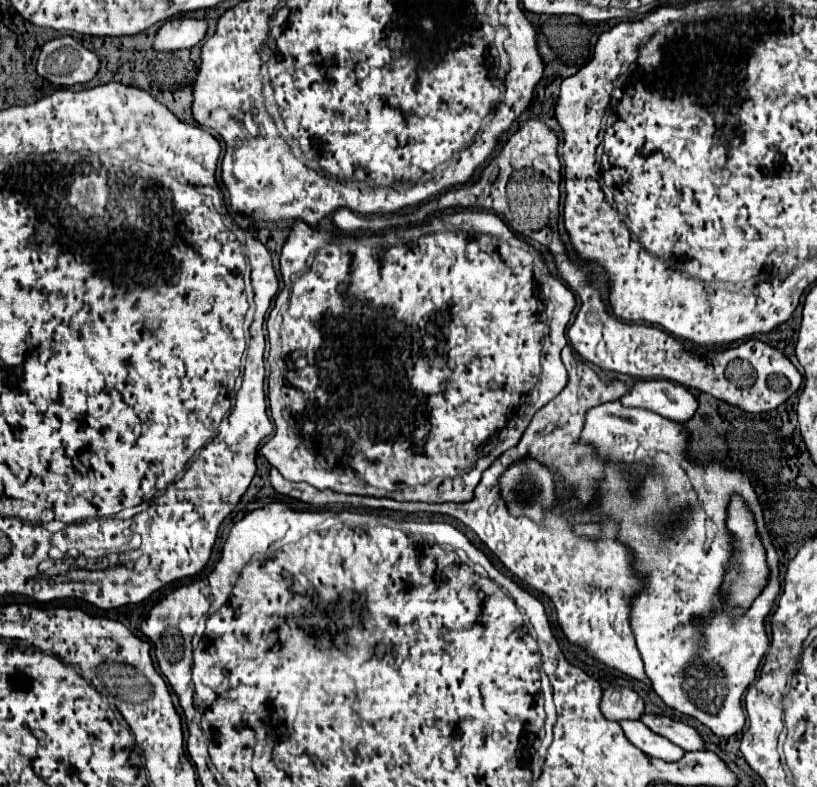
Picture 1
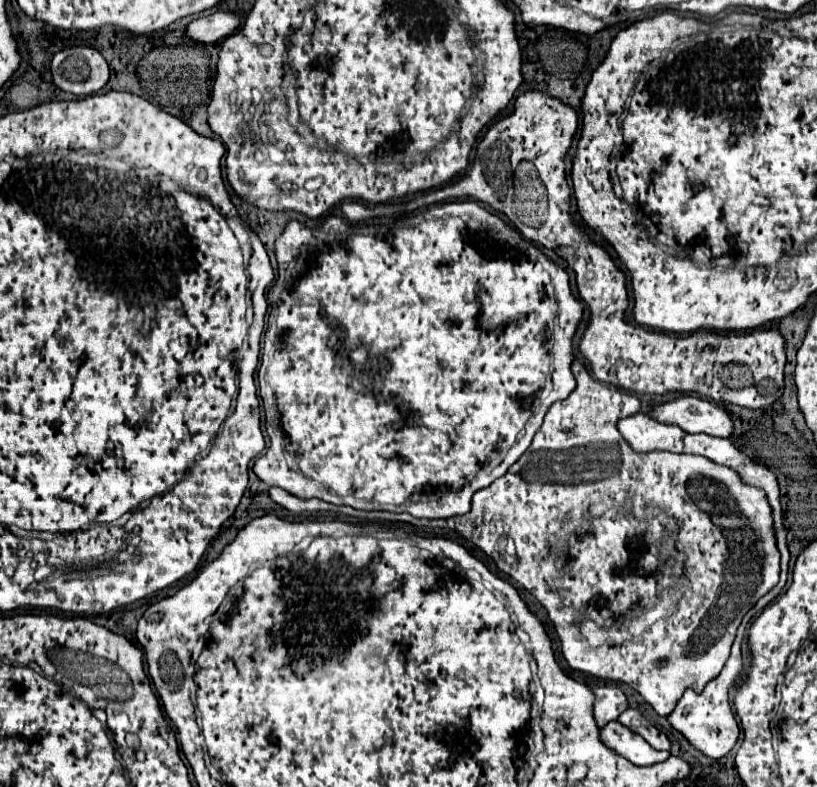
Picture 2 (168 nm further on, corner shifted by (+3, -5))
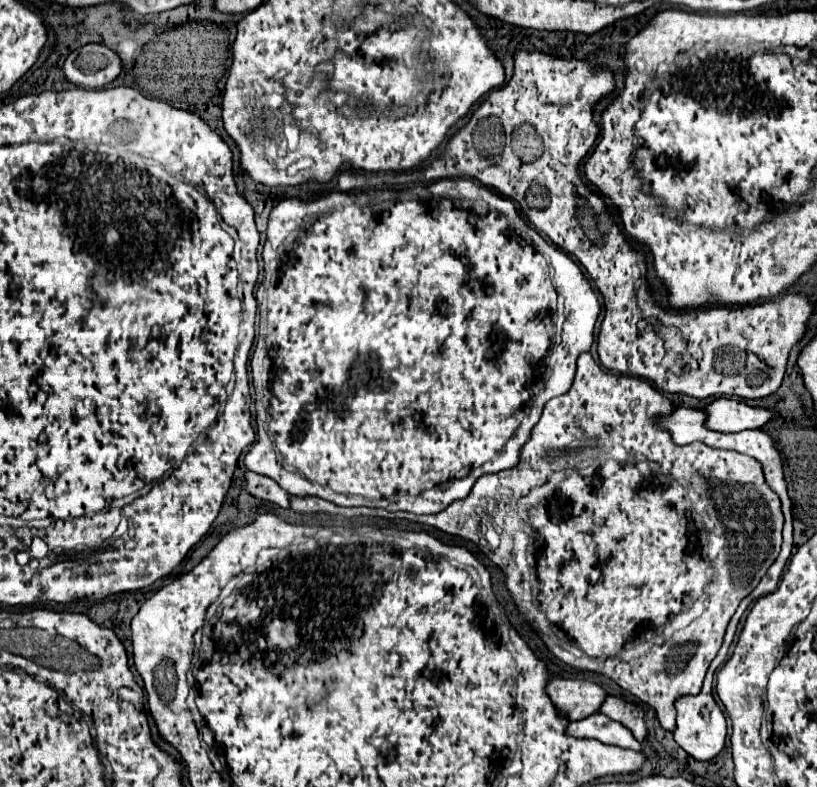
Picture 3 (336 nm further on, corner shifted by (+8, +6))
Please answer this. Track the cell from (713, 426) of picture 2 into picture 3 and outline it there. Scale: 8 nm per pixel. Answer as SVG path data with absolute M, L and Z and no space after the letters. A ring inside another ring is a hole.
M718 397L708 403L704 409L706 421L704 425L712 431L744 431L744 429L760 429L774 415L762 407L750 407L730 397Z

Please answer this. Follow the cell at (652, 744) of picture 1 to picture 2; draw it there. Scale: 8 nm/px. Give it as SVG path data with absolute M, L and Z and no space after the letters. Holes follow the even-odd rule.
M609 722L605 728L601 728L601 742L637 766L651 766L669 758L669 752L651 748L645 744L645 740L641 740L641 736L629 732L629 728L619 722Z

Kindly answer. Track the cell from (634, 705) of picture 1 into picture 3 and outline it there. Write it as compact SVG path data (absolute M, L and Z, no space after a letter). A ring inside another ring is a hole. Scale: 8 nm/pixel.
M556 677L548 683L546 693L556 703L560 713L568 713L570 721L578 721L596 713L606 699L606 691L588 679Z

